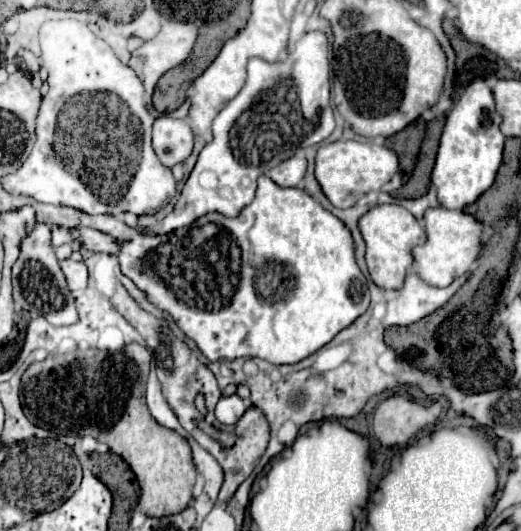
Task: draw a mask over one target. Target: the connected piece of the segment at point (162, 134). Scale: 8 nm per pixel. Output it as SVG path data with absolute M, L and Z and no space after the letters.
M160 115L152 127L152 147L164 167L174 167L190 157L194 133L184 119Z

